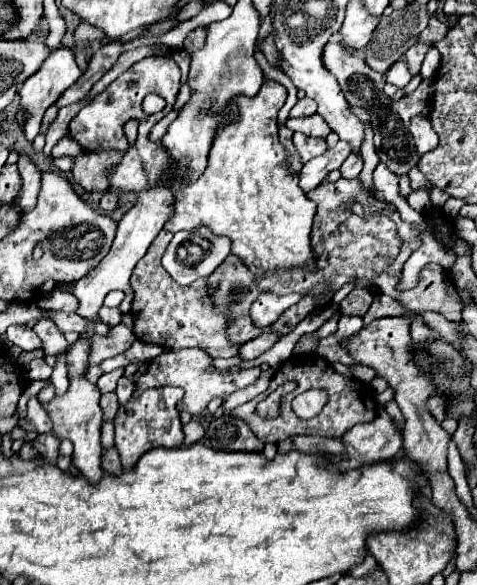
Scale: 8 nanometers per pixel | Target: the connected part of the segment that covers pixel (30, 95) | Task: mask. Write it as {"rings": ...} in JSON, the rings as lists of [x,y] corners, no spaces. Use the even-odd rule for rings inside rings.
{"rings":[[[62,48],[62,50],[56,50],[42,66],[36,74],[32,74],[22,90],[20,90],[20,108],[24,112],[24,124],[22,124],[22,130],[26,134],[26,140],[32,142],[34,136],[40,132],[40,124],[42,124],[42,118],[44,118],[44,112],[64,94],[64,90],[68,90],[76,80],[80,78],[80,70],[76,66],[76,60],[74,60],[74,52],[70,48]]]}

